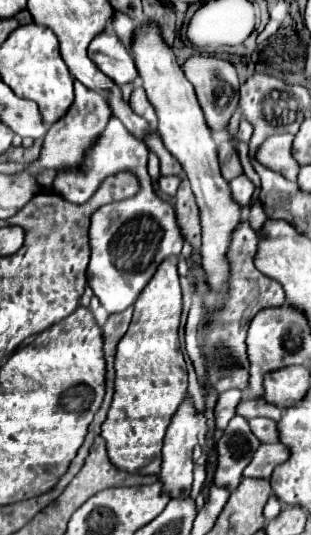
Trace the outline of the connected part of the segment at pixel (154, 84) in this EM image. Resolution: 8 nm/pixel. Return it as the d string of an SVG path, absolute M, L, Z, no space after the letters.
M144 22L142 26L138 26L134 30L130 50L134 56L138 76L144 82L146 96L158 114L158 134L162 136L166 150L180 162L196 196L202 226L200 264L206 274L206 284L214 292L226 292L230 280L230 262L228 262L230 236L242 222L240 218L242 208L238 206L238 202L234 202L230 194L230 184L220 174L218 150L216 142L212 140L212 130L206 126L206 118L202 114L202 108L198 106L194 86L190 86L190 82L186 80L172 48L166 46L158 22Z

